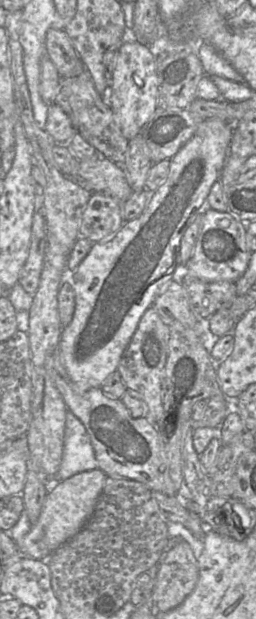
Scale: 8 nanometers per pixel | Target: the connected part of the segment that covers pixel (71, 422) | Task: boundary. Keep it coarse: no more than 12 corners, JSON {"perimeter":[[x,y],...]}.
{"perimeter":[[66,413],[63,454],[53,481],[99,469],[82,422]]}

